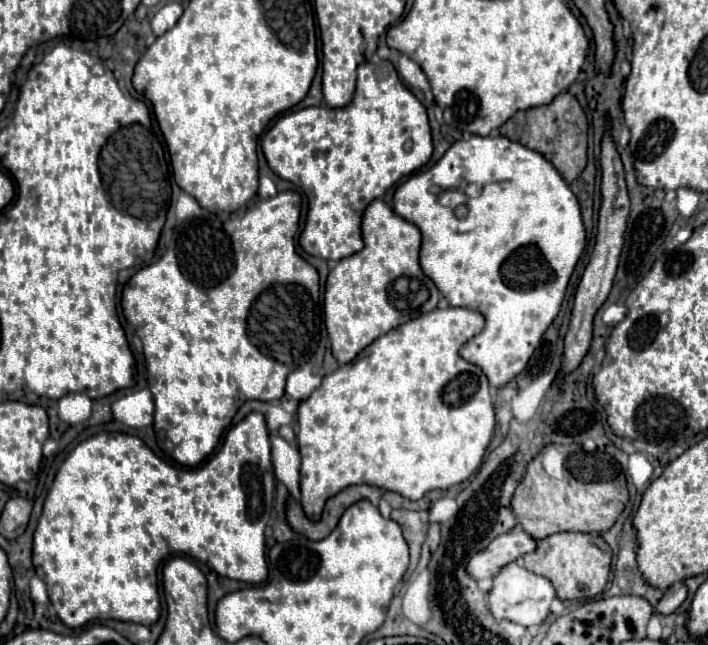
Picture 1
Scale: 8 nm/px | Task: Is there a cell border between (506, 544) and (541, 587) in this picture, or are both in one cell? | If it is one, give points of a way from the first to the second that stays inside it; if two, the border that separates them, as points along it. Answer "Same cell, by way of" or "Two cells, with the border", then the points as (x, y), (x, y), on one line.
Two cells, with the border (494, 578), (500, 573), (500, 570), (502, 570), (504, 566), (507, 566), (512, 562), (517, 562), (521, 560)

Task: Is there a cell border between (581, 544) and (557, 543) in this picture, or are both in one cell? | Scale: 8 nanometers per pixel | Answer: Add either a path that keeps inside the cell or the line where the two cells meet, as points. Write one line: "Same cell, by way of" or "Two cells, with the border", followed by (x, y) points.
Same cell, by way of (569, 549)

